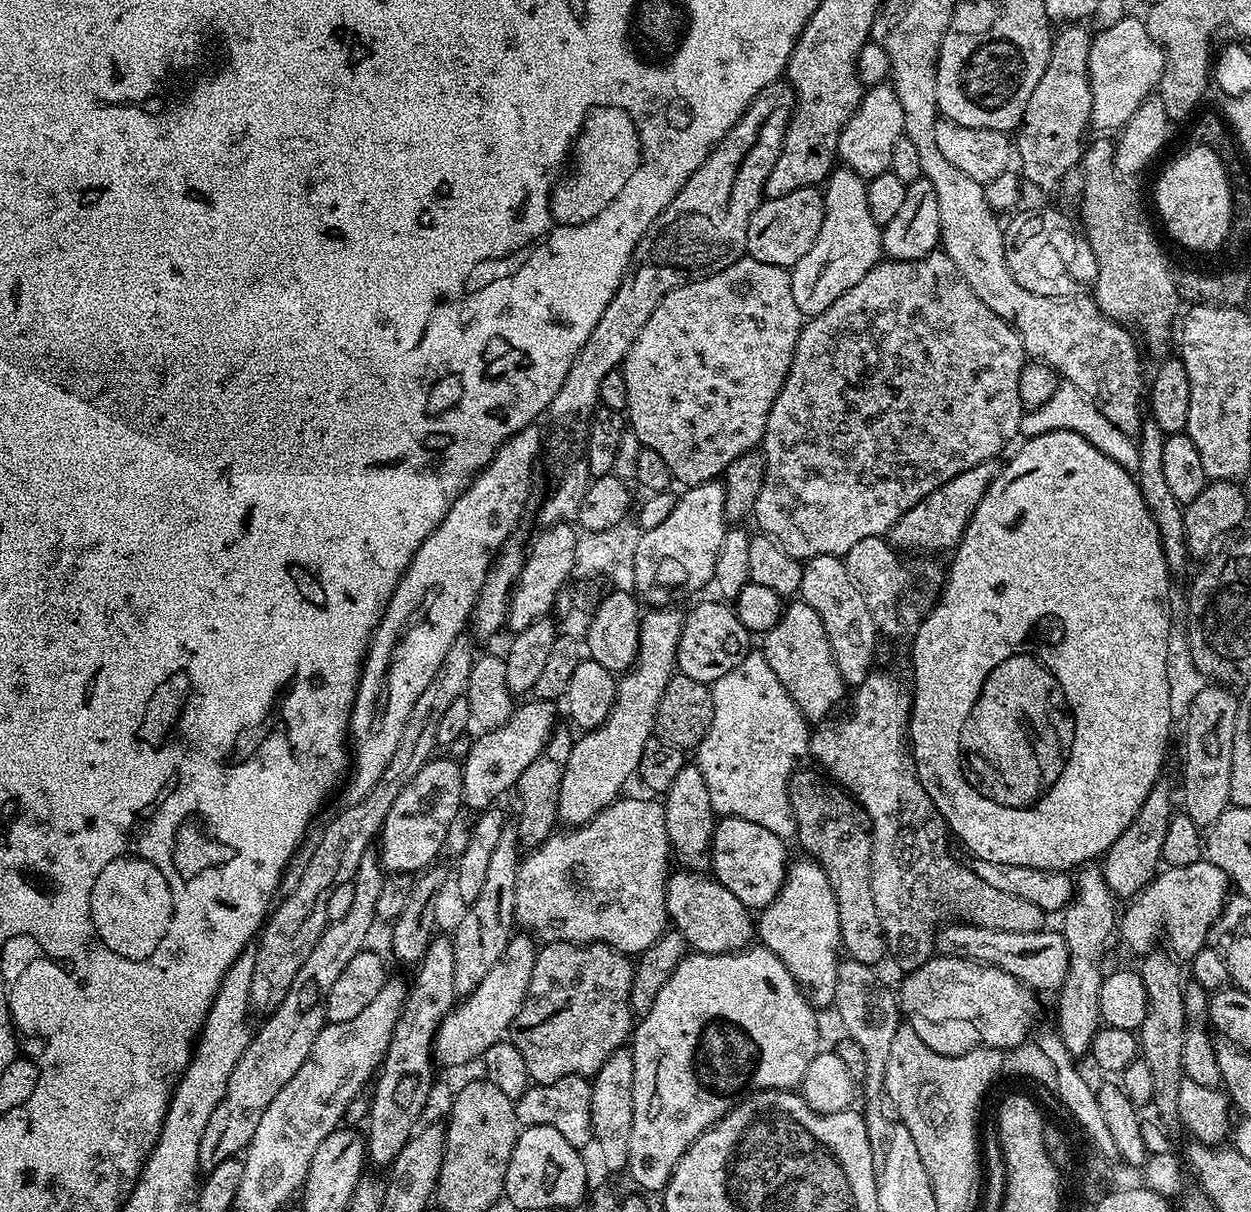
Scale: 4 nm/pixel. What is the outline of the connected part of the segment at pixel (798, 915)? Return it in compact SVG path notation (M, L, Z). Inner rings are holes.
M811 858L803 859L793 859L789 863L782 890L778 890L774 902L759 913L758 940L782 958L782 966L790 970L812 1007L823 1010L835 1001L838 966L842 959L838 951L841 947L838 902L834 902L834 890L830 890L830 878L826 878L822 866Z

